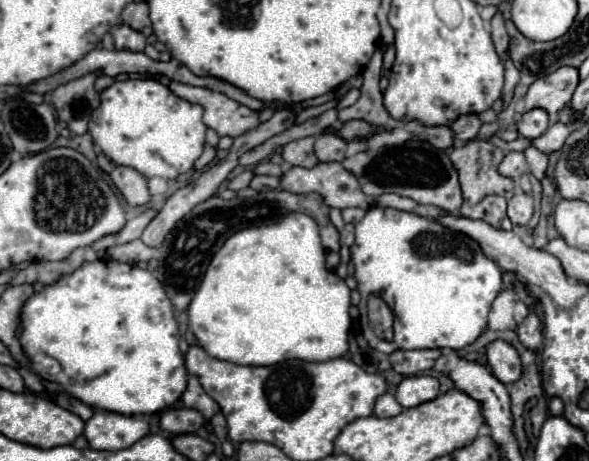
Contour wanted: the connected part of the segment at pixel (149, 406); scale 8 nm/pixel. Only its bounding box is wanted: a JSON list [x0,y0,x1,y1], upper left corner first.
[20,259,188,415]

